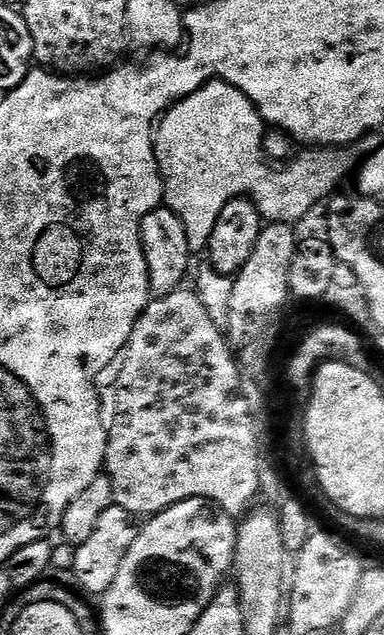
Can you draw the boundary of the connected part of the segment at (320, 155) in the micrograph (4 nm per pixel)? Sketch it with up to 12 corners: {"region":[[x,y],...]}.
{"region":[[225,81],[172,105],[155,148],[190,254],[236,197],[298,223],[354,150],[265,155],[267,126]]}

